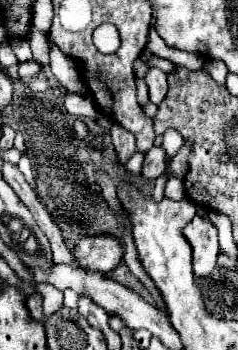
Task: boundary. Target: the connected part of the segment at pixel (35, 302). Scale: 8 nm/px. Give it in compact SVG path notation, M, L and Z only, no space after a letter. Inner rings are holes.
M38 293L28 297L28 311L30 311L30 317L36 319L36 321L40 321L44 317L44 313L42 313L42 297Z

